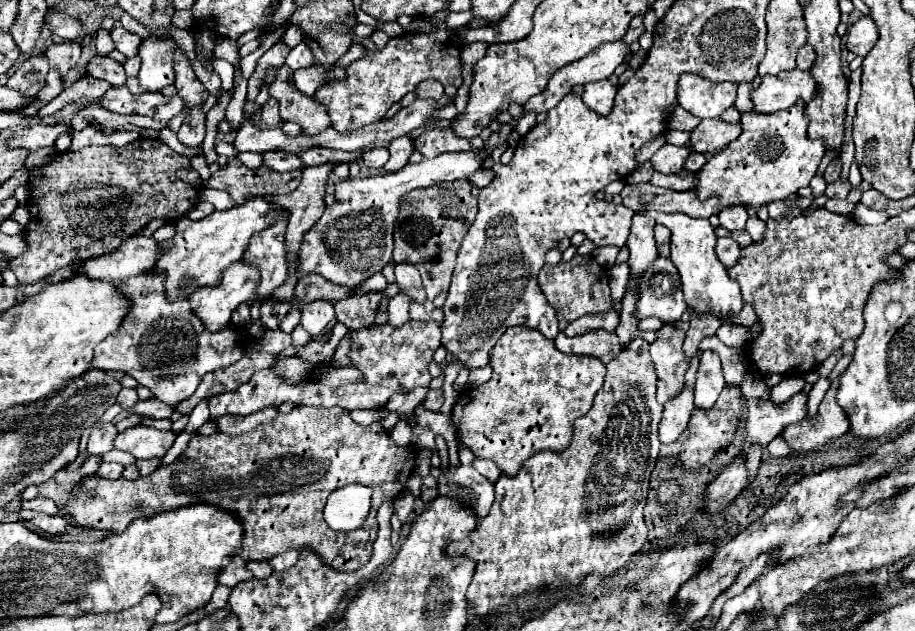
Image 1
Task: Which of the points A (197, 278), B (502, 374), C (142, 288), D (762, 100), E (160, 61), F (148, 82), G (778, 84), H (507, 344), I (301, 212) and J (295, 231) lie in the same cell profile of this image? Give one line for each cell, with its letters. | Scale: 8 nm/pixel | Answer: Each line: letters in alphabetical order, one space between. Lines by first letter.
A
B H
C
D G
E F
I J

